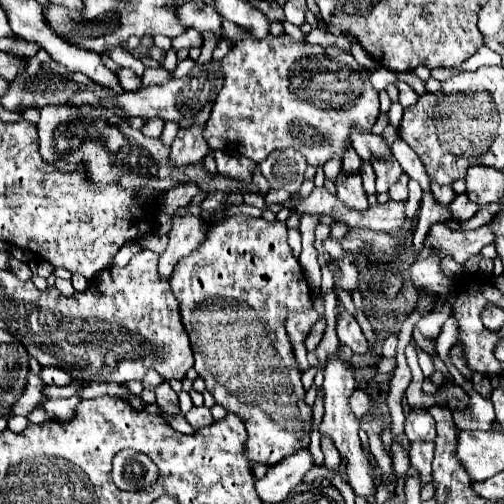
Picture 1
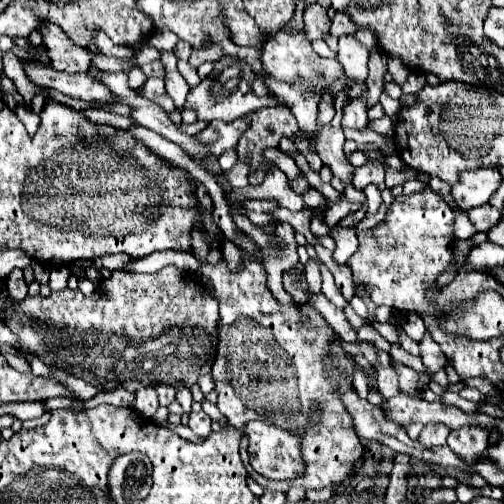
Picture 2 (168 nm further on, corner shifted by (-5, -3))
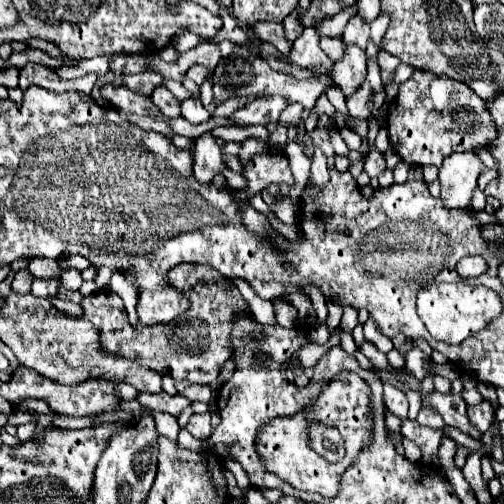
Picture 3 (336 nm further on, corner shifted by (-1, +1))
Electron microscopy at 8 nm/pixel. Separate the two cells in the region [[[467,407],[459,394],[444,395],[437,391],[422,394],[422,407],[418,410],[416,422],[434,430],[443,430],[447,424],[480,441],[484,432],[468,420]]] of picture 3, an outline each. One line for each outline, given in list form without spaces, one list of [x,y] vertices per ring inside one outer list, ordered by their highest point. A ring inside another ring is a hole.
[[[433,391],[432,393],[422,394],[422,405],[431,405],[439,415],[443,417],[443,421],[447,426],[459,428],[463,434],[475,440],[481,440],[484,432],[481,432],[470,420],[467,415],[467,403],[459,394],[441,394]]]
[[[422,405],[418,410],[416,422],[421,426],[426,426],[434,430],[443,430],[445,428],[445,421],[439,415],[439,412],[431,405]]]

